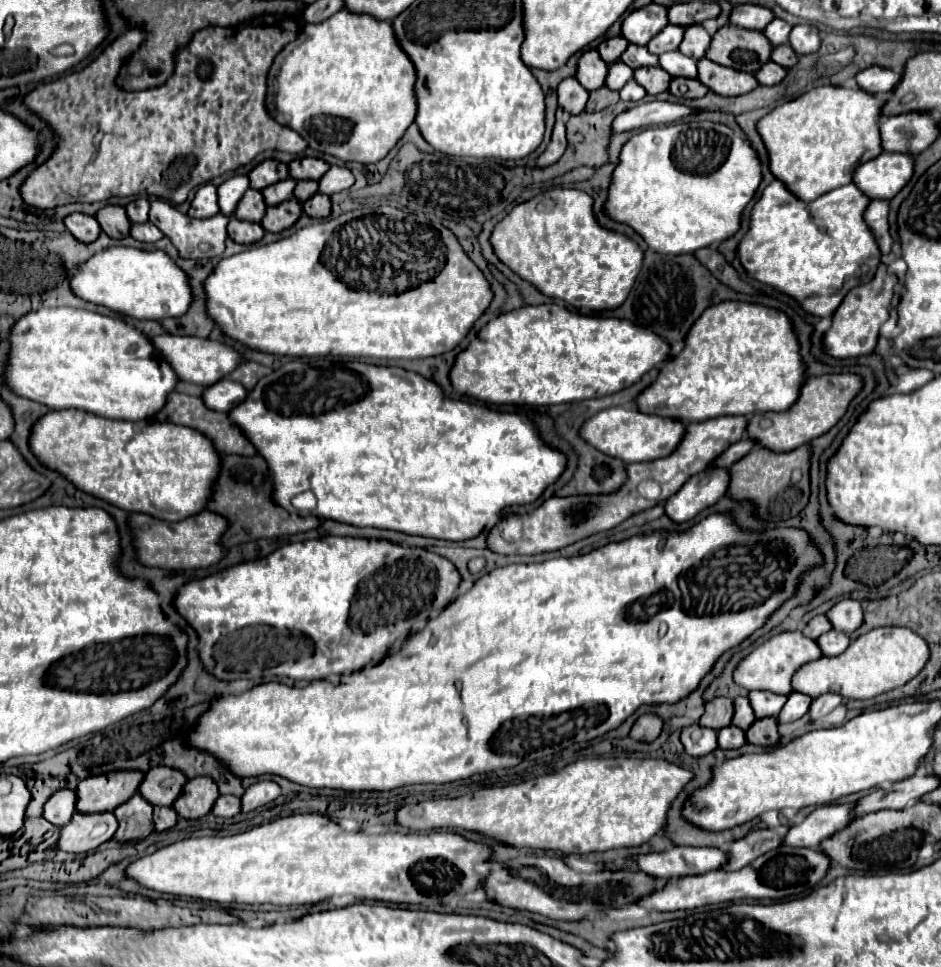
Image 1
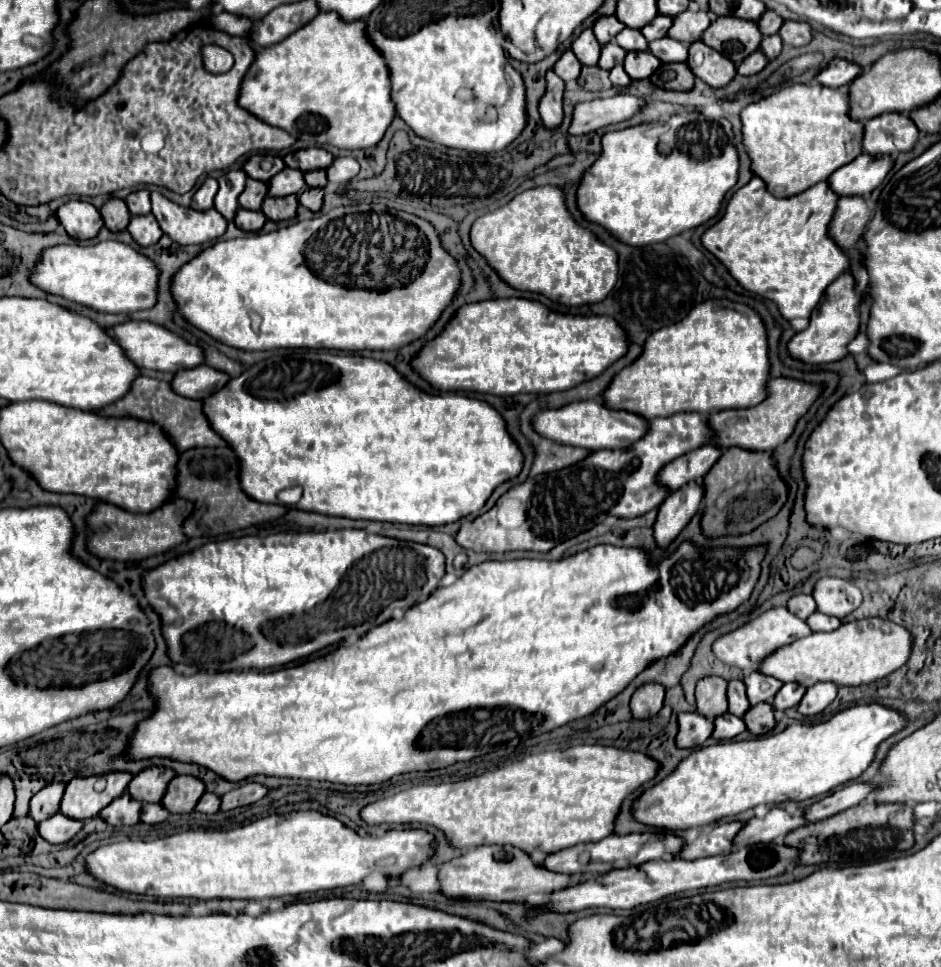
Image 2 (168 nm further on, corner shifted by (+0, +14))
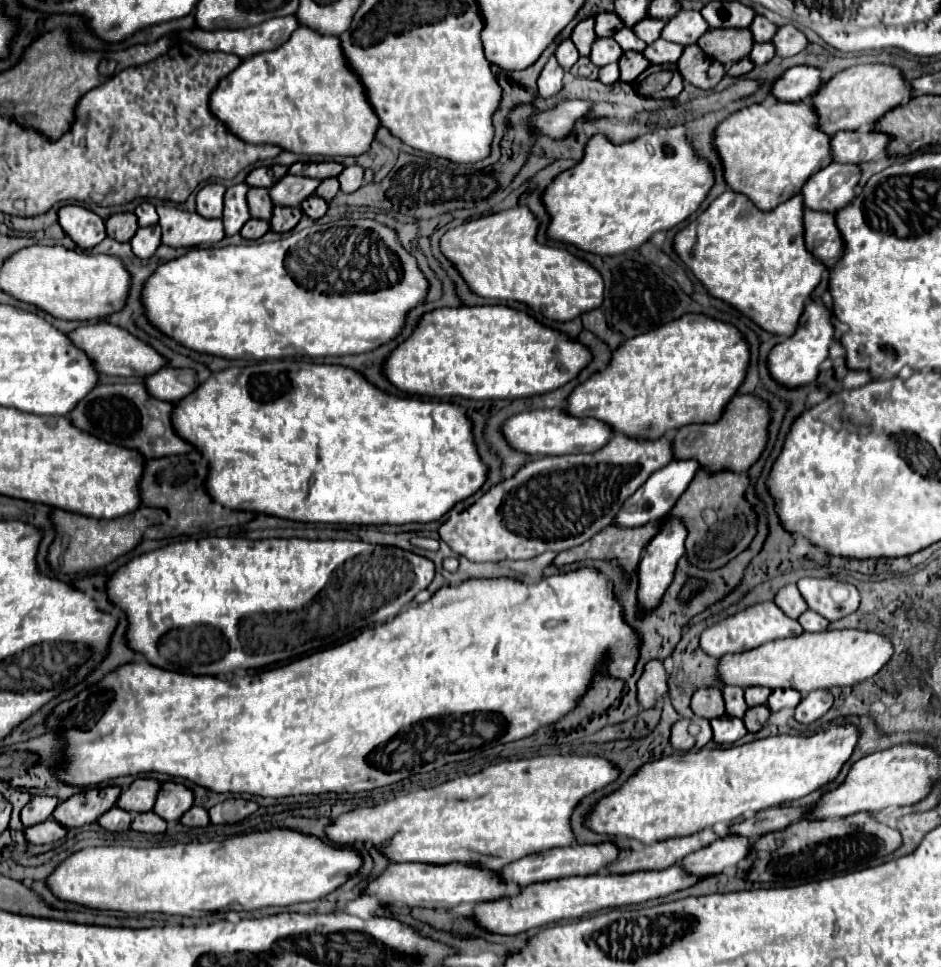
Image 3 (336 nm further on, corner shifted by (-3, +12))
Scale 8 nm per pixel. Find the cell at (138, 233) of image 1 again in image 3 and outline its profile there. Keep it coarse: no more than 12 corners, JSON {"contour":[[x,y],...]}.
{"contour":[[159,226],[139,228],[131,238],[137,258],[151,258],[161,244]]}

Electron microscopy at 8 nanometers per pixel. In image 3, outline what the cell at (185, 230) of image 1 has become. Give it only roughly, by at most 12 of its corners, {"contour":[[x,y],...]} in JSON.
{"contour":[[157,206],[161,242],[195,246],[223,240],[221,220]]}

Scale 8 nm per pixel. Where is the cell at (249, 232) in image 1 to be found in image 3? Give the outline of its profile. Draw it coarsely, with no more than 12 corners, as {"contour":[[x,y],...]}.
{"contour":[[251,218],[239,234],[257,240],[269,230],[269,222]]}

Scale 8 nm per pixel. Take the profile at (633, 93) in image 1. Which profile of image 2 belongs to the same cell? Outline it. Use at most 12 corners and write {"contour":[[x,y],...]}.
{"contour":[[622,64],[610,70],[614,86],[630,86],[632,78]]}

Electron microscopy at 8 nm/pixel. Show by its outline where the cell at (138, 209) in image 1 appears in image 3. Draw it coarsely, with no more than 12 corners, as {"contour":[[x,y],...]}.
{"contour":[[143,202],[135,208],[139,226],[157,224],[155,206]]}

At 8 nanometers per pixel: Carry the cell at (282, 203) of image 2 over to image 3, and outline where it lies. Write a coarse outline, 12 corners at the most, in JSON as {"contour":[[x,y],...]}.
{"contour":[[273,208],[271,230],[289,232],[301,218],[301,208]]}

